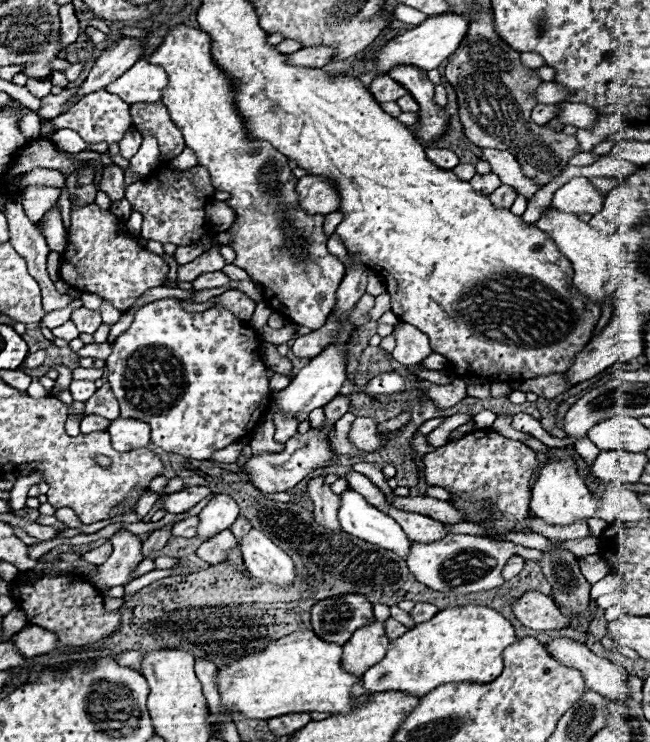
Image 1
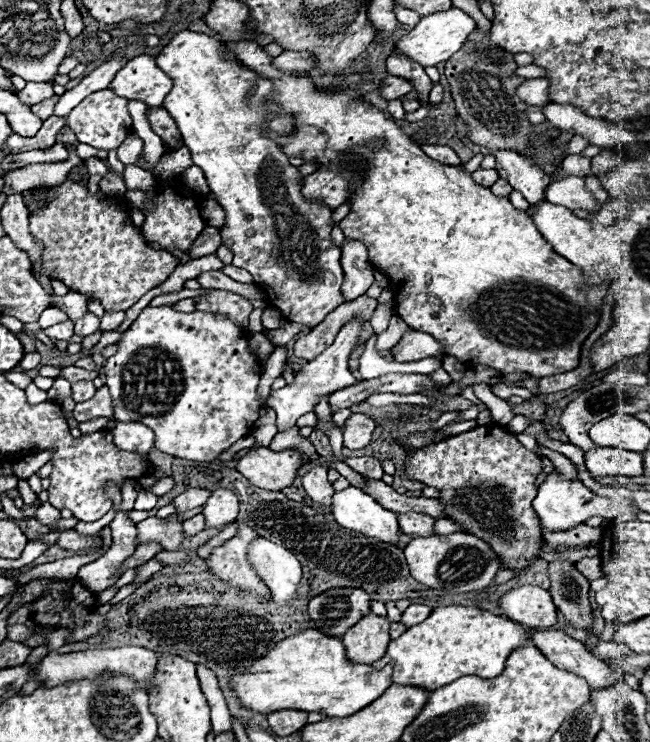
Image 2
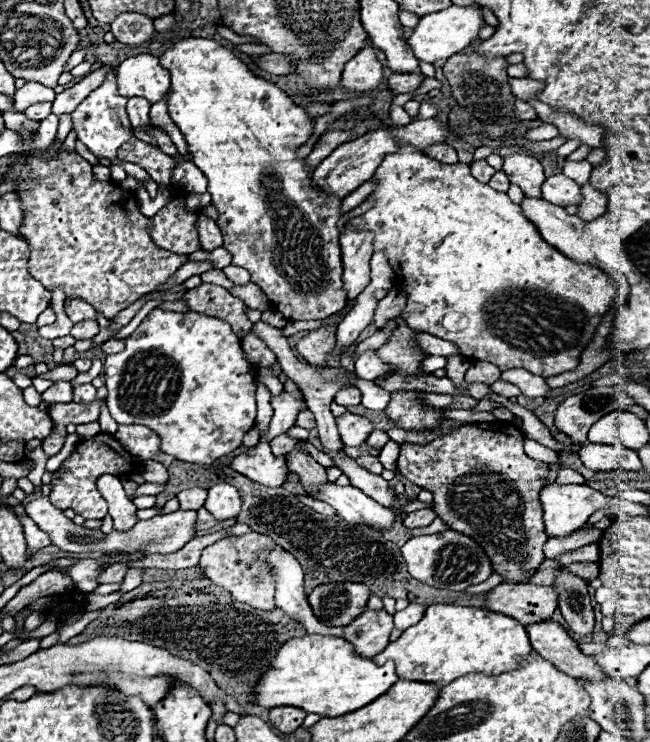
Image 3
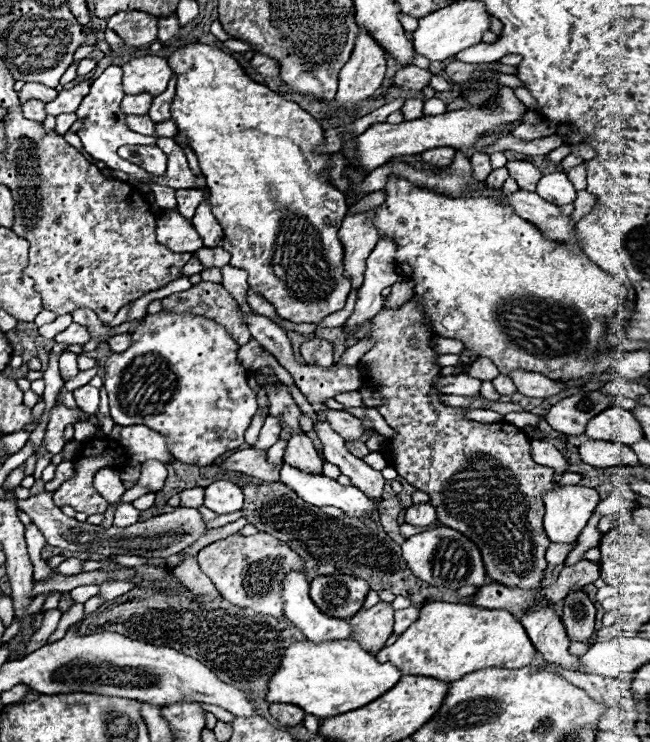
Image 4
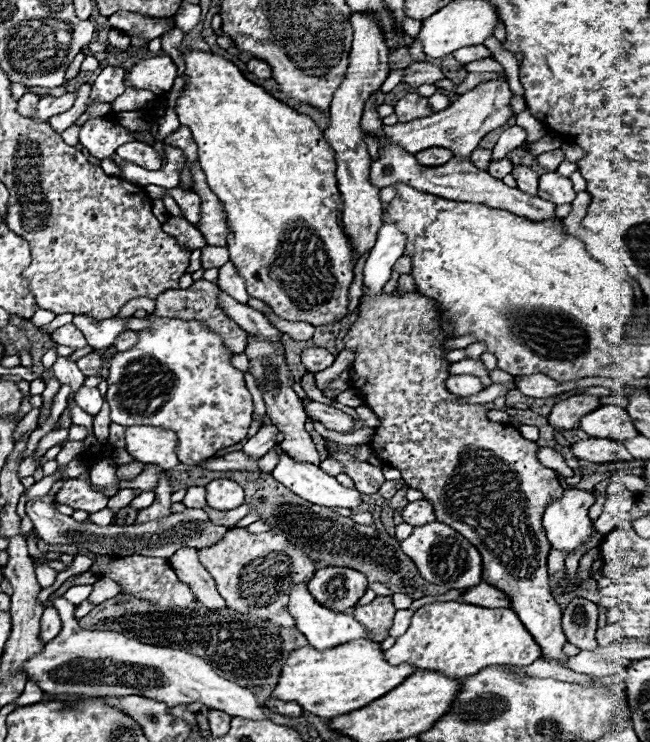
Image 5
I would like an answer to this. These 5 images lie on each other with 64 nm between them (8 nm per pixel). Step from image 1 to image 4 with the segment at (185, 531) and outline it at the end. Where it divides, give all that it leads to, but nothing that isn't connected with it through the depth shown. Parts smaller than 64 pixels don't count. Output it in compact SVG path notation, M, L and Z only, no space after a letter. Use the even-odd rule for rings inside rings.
M202 506L202 508L200 508L200 512L202 512L204 524L206 524L208 528L220 528L220 526L224 526L224 524L230 524L230 522L234 522L234 520L242 518L242 510L238 510L238 512L234 512L234 514L226 514L226 516L216 516L210 508Z

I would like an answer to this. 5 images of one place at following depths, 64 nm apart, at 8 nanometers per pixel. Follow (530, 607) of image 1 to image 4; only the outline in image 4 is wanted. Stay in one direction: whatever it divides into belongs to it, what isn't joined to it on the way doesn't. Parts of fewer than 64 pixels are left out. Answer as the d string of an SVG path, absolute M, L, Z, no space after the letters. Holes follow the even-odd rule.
M580 560L578 564L570 566L570 568L562 568L558 580L552 586L544 586L542 588L542 596L550 600L550 604L556 604L558 600L562 600L570 590L592 584L594 580L600 578L600 566L590 562L590 560ZM484 584L472 596L472 604L490 610L508 610L516 618L520 618L522 612L532 606L532 600L534 600L534 592L508 588L502 584Z

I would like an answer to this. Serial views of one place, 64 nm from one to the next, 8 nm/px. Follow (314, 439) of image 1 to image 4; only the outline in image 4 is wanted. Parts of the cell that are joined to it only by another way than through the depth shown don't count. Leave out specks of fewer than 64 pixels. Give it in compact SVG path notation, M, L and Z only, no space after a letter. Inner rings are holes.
M252 448L234 452L230 458L226 458L220 464L220 468L242 472L242 474L268 480L268 482L278 482L278 470L280 470L280 466L270 466L266 462L266 452L258 452Z

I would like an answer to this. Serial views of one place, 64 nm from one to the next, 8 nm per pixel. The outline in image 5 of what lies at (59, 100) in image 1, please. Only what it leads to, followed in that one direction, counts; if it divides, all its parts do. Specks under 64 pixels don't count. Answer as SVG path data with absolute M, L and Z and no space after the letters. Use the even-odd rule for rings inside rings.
M26 92L20 100L18 100L18 112L22 114L22 116L28 116L32 110L34 110L34 102L38 102L40 98L36 96L36 94L30 94L30 92Z

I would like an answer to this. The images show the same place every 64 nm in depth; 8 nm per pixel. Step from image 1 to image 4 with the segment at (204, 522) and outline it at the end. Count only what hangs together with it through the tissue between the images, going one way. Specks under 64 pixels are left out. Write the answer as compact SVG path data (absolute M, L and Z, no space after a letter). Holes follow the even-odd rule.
M214 482L210 488L206 488L206 500L204 506L214 510L216 514L230 514L240 510L244 504L244 494L234 482Z

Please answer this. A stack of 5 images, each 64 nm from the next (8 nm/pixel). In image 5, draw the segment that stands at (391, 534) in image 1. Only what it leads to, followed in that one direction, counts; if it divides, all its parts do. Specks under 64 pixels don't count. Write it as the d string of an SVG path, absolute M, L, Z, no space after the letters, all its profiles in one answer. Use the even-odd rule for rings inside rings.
M278 450L278 462L272 470L272 476L300 498L318 506L354 510L362 502L356 488L344 488L334 476L328 476L314 464L290 458L284 450Z

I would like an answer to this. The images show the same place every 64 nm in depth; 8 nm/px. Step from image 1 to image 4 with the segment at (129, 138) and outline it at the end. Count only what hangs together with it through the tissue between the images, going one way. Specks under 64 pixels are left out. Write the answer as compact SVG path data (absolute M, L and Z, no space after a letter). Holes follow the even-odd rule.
M122 146L118 148L118 156L138 164L154 176L166 172L166 154L158 146Z

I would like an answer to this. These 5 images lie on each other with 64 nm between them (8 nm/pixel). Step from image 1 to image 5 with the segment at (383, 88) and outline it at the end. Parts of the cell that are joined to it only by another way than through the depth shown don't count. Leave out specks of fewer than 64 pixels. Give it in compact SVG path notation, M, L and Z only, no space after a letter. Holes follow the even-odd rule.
M416 62L406 68L402 82L410 86L418 86L418 84L436 84L442 78L446 78L446 70L442 66L430 62Z

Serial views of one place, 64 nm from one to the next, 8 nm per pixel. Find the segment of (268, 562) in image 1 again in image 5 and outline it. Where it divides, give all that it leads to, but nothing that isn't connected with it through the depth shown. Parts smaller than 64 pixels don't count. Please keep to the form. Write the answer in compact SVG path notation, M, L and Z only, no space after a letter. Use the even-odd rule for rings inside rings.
M304 584L292 588L290 592L290 614L294 616L296 620L296 628L308 638L310 646L312 648L318 648L318 650L324 650L324 648L334 648L338 644L344 644L344 642L350 642L350 640L358 640L358 638L366 638L368 636L368 630L354 620L354 616L350 614L344 614L344 612L334 612L330 608L324 608L322 604L318 604L308 588Z

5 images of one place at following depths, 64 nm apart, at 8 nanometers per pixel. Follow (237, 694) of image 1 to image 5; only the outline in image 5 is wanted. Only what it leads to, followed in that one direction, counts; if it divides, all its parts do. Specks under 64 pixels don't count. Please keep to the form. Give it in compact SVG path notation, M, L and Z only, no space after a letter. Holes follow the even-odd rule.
M366 638L352 640L324 652L318 652L312 646L304 646L288 656L272 696L296 702L304 710L320 718L336 718L360 710L366 704L382 698L416 670L418 668L414 668L414 664L410 662L398 666L390 664L388 660L384 660L384 650L380 648L380 644Z

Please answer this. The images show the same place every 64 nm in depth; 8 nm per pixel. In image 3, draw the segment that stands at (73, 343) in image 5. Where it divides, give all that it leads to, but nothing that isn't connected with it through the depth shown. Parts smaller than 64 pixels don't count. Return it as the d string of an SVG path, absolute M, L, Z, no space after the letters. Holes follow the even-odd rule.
M86 320L86 322L78 322L72 326L70 330L70 336L74 336L76 340L90 340L98 334L98 324L92 322L92 320Z

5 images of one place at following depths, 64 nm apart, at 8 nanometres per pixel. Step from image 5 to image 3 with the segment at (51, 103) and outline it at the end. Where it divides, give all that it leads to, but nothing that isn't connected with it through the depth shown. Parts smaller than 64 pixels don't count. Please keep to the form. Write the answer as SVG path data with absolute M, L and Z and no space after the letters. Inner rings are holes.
M104 66L104 68L96 70L96 72L90 72L84 80L80 80L80 82L74 84L72 88L60 92L60 94L56 96L56 100L52 102L52 114L60 116L60 114L70 114L70 112L74 112L74 108L76 108L94 88L98 88L98 86L102 84L102 80L104 80L104 76L108 74L110 68L112 68L112 66Z

